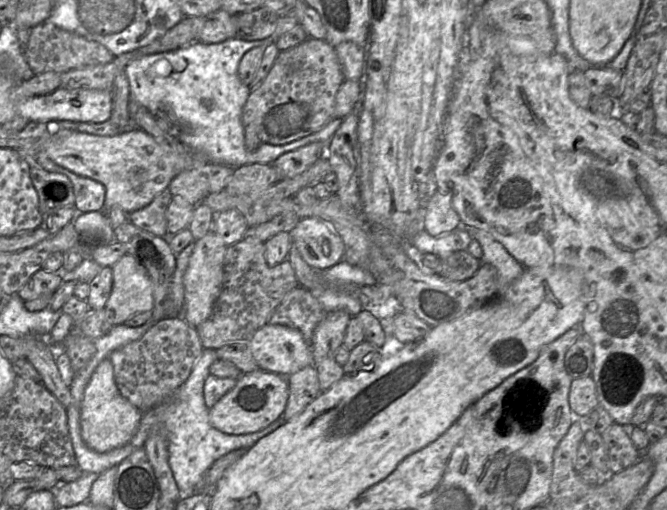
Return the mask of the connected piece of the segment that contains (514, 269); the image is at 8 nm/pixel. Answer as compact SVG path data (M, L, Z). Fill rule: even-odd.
M467 228L472 239L482 247L481 263L493 265L498 272L499 294L520 277L524 267L492 235L476 228Z

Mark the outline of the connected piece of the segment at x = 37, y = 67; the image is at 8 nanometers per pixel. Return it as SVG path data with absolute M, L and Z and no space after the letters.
M49 21L39 23L30 29L23 55L34 75L46 72L63 73L71 69L79 69L86 66L103 65L111 62L115 58L99 42L59 28Z

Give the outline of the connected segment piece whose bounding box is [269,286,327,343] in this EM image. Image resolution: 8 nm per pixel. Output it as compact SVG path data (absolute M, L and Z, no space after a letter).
M299 286L282 300L269 323L296 329L311 343L317 326L326 315L327 312L317 298L309 290Z

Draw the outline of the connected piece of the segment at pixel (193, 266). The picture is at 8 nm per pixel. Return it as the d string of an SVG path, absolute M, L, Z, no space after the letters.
M213 230L195 241L188 267L184 274L184 304L182 318L193 327L198 327L212 314L223 285L224 260L227 246Z

